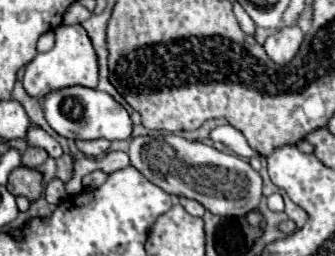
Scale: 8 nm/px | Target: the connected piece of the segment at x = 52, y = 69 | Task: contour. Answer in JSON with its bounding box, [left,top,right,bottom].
[24,25,98,97]

